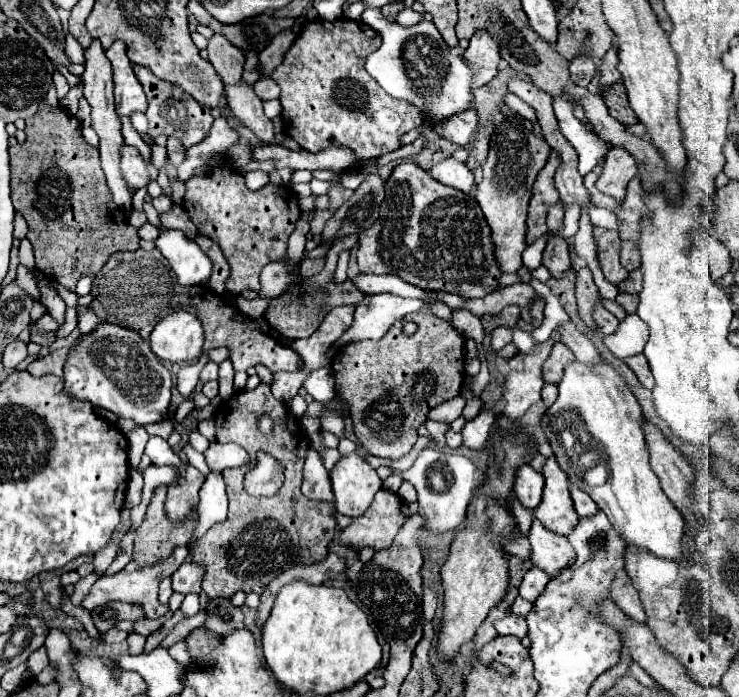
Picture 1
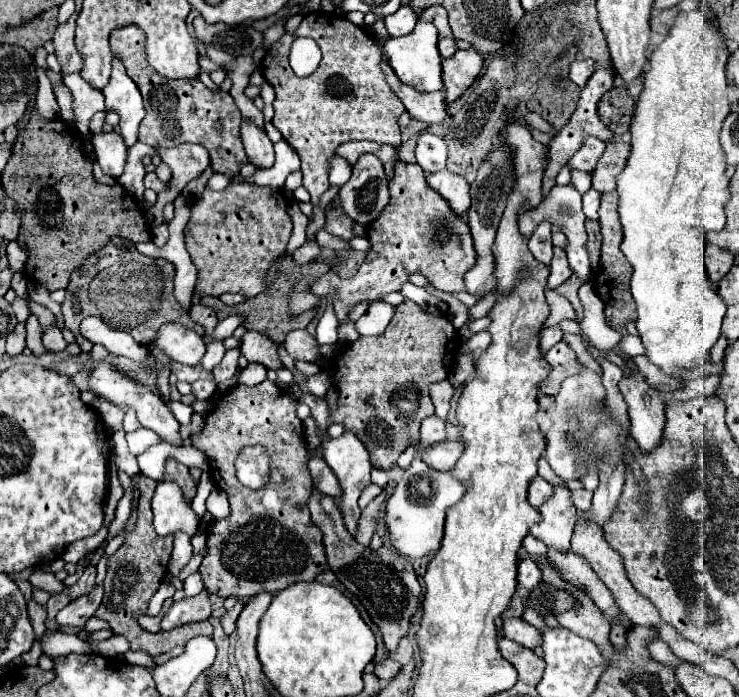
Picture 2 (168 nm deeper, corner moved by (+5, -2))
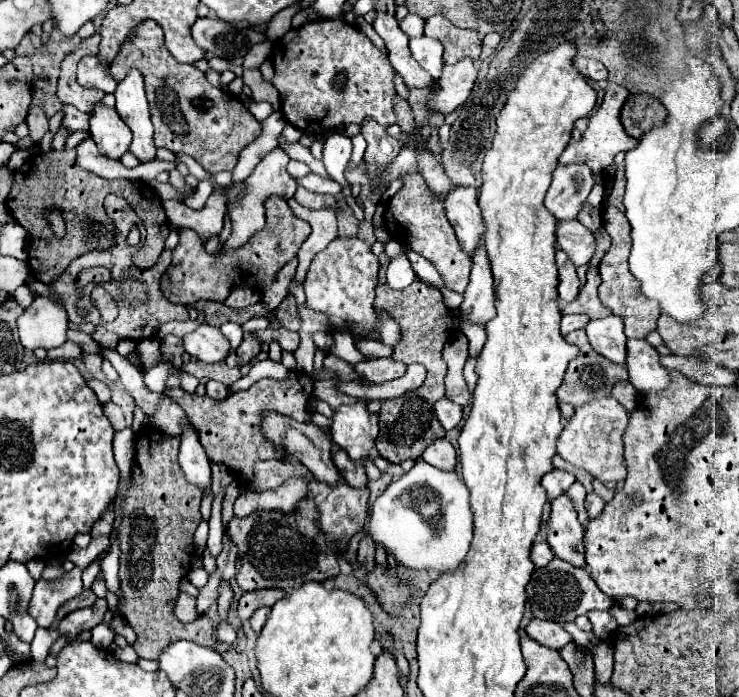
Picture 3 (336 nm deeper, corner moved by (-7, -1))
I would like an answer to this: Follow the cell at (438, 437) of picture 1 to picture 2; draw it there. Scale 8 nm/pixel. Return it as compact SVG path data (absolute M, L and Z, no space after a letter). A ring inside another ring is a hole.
M442 380L442 382L430 386L430 398L432 398L434 406L436 406L436 416L442 418L442 420L447 418L452 394L454 394L454 388L450 386L448 380Z

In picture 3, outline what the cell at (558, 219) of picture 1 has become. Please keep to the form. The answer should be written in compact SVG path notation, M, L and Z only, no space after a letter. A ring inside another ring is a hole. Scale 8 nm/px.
M580 221L558 223L556 239L558 249L562 249L576 267L590 263L594 255L594 235Z

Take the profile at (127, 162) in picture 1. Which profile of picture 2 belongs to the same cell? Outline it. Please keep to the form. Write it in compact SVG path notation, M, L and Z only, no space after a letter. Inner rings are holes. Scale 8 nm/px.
M94 134L94 154L104 174L112 178L120 178L128 160L128 148L120 134Z

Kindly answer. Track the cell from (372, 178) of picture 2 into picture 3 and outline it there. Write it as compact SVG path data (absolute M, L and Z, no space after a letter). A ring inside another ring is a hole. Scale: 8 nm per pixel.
M368 119L368 123L364 123L362 135L364 135L366 143L368 143L368 149L364 153L366 167L370 171L370 177L374 181L380 181L376 171L380 171L384 165L388 165L388 163L392 163L396 159L402 143L400 143L398 137L388 135L384 125L372 123L372 119Z

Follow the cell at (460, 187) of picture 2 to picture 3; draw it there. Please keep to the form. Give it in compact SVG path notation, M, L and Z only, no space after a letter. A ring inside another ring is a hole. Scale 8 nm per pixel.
M454 187L448 199L444 199L444 207L462 251L472 257L484 235L484 219L478 207L478 191L472 187Z

